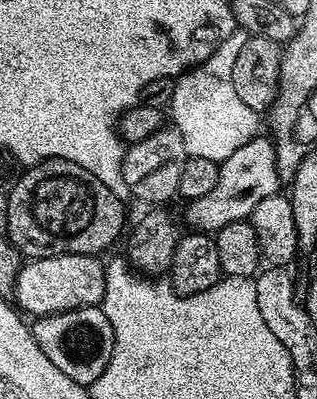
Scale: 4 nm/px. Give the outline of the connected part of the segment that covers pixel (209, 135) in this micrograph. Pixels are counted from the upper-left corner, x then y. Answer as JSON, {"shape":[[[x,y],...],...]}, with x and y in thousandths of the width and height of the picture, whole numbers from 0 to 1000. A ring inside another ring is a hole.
{"shape":[[[744,70],[656,150],[628,165],[603,165],[584,185],[552,203],[543,251],[530,268],[530,296],[546,323],[568,331],[568,351],[580,351],[580,371],[596,391],[644,391],[644,401],[669,401],[691,411],[744,371],[770,371],[782,351],[817,333],[817,278],[782,271],[770,251],[757,251],[744,221],[732,211],[732,168],[744,163],[744,138],[757,120],[795,93],[776,75]]]}

